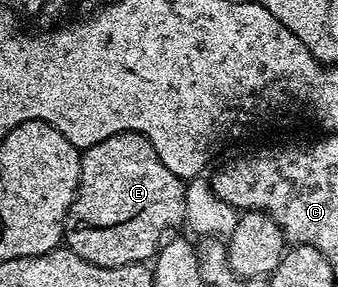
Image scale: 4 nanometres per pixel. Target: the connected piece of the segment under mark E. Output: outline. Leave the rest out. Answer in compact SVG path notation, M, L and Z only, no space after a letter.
M129 131L127 133L117 133L115 136L108 137L107 140L99 144L91 145L81 153L80 162L80 182L77 185L76 196L73 198L73 204L68 210L68 216L65 217L65 232L63 240L66 249L75 252L80 259L87 260L91 264L99 264L100 267L121 267L129 263L150 261L156 257L157 251L161 249L164 242L171 233L174 233L179 226L186 223L186 183L184 179L175 176L173 172L160 160L158 153L155 152L154 145L151 144L148 137L141 133Z

